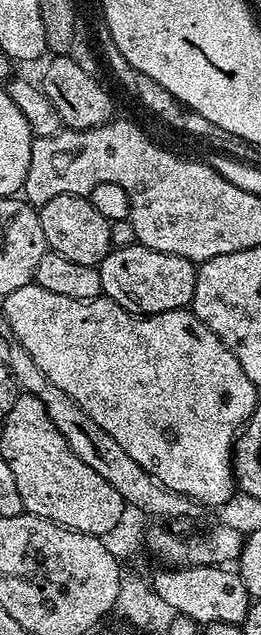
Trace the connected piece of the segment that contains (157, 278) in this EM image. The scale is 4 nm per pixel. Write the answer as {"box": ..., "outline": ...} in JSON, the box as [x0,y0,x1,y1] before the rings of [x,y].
{"box":[98,242,197,314],"outline":[[[137,242],[113,248],[98,267],[104,295],[128,312],[155,314],[188,308],[194,298],[197,265],[186,258],[178,258],[178,254],[150,250]]]}

